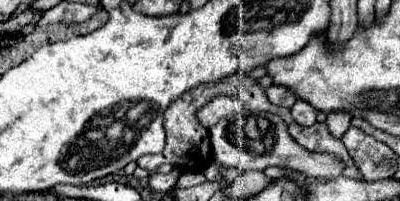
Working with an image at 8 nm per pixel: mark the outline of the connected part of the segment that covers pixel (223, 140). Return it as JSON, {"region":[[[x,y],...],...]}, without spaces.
{"region":[[[242,109],[232,117],[220,119],[220,123],[212,125],[208,133],[212,145],[212,159],[226,167],[236,167],[240,171],[248,169],[262,171],[270,165],[278,165],[284,169],[300,171],[306,177],[320,177],[320,179],[338,177],[342,173],[342,163],[336,157],[302,151],[302,147],[288,135],[284,121],[272,113],[252,113],[248,109]]]}

